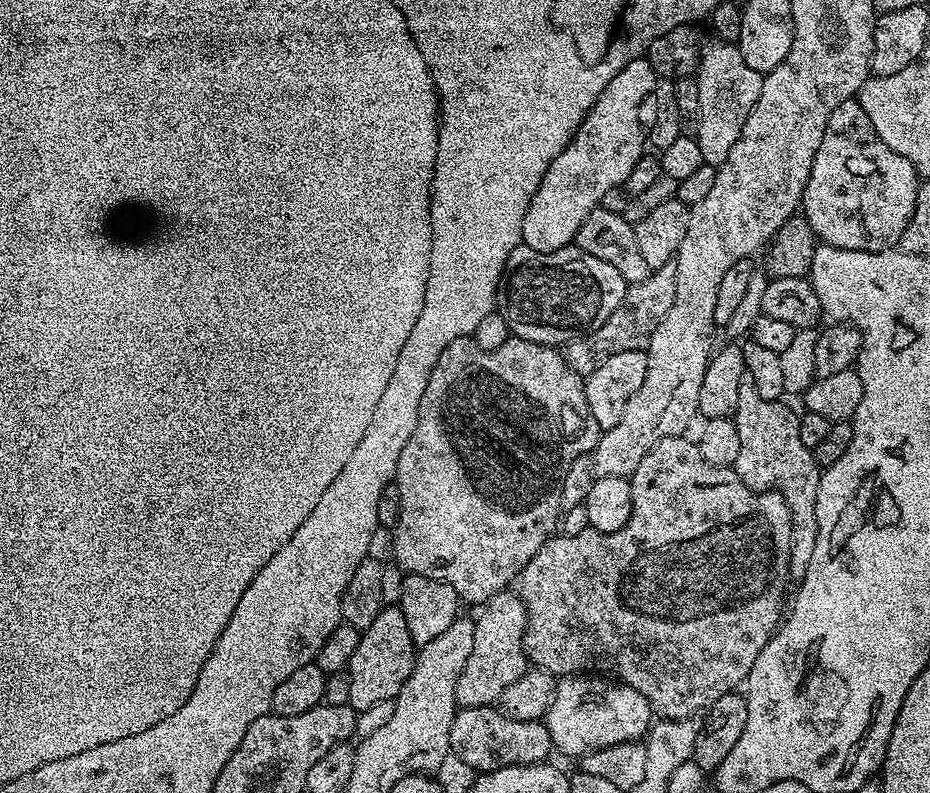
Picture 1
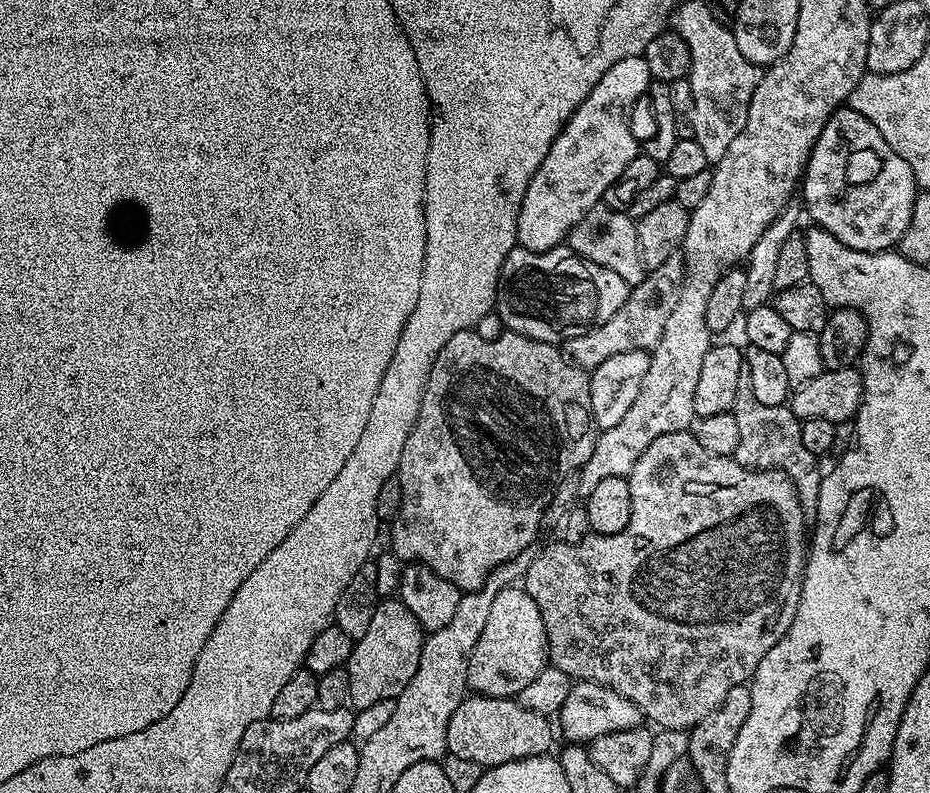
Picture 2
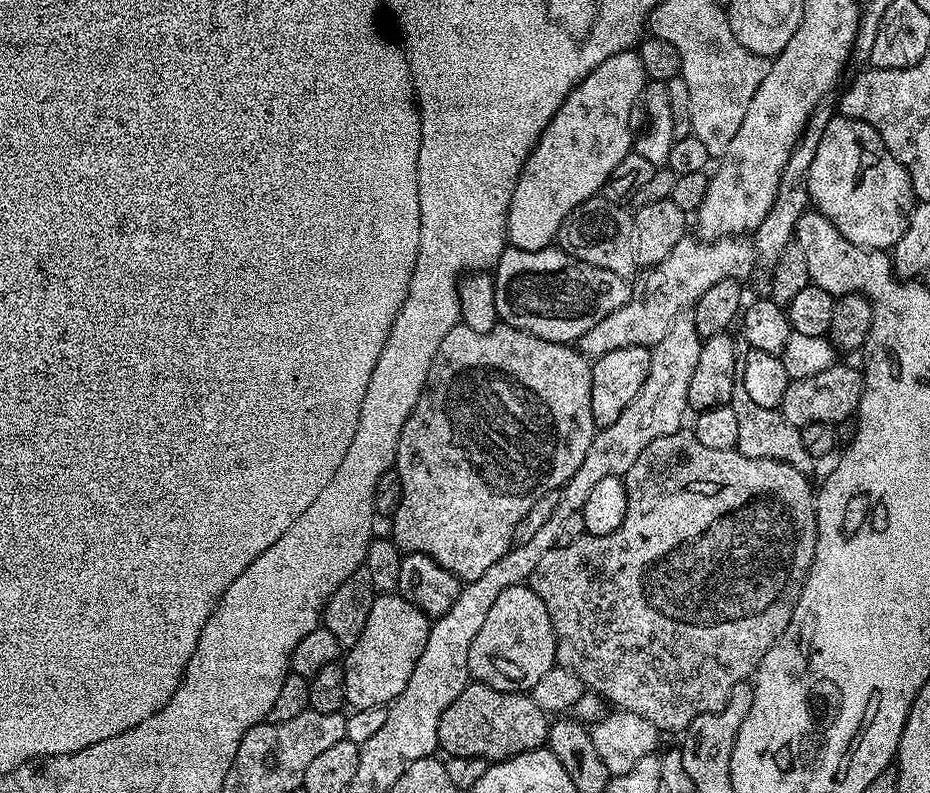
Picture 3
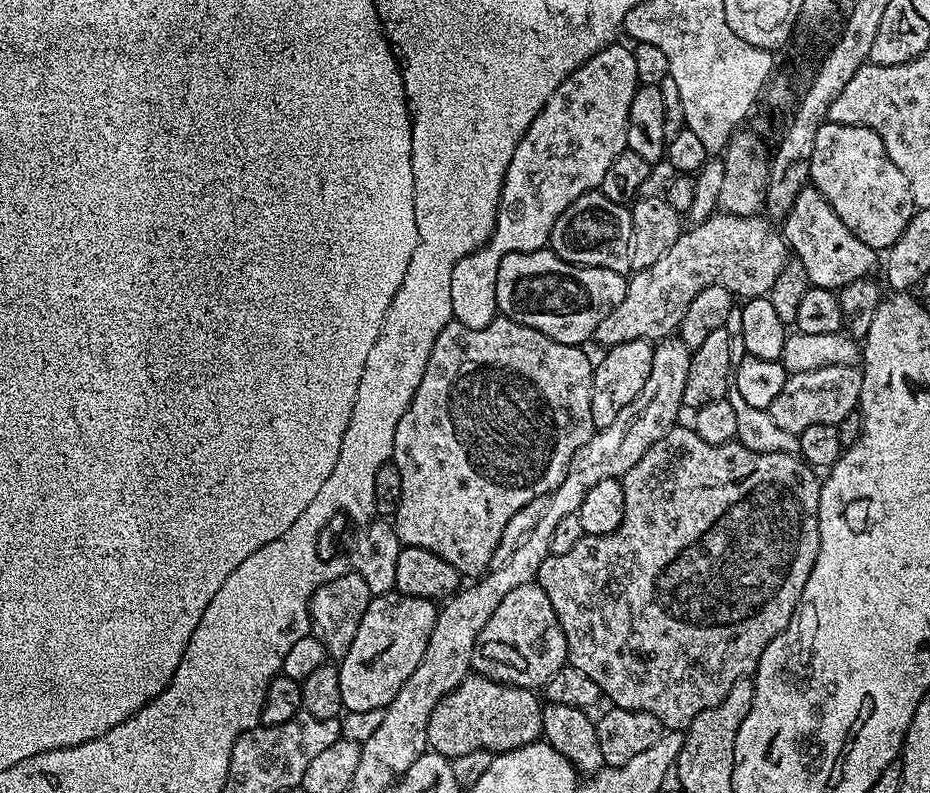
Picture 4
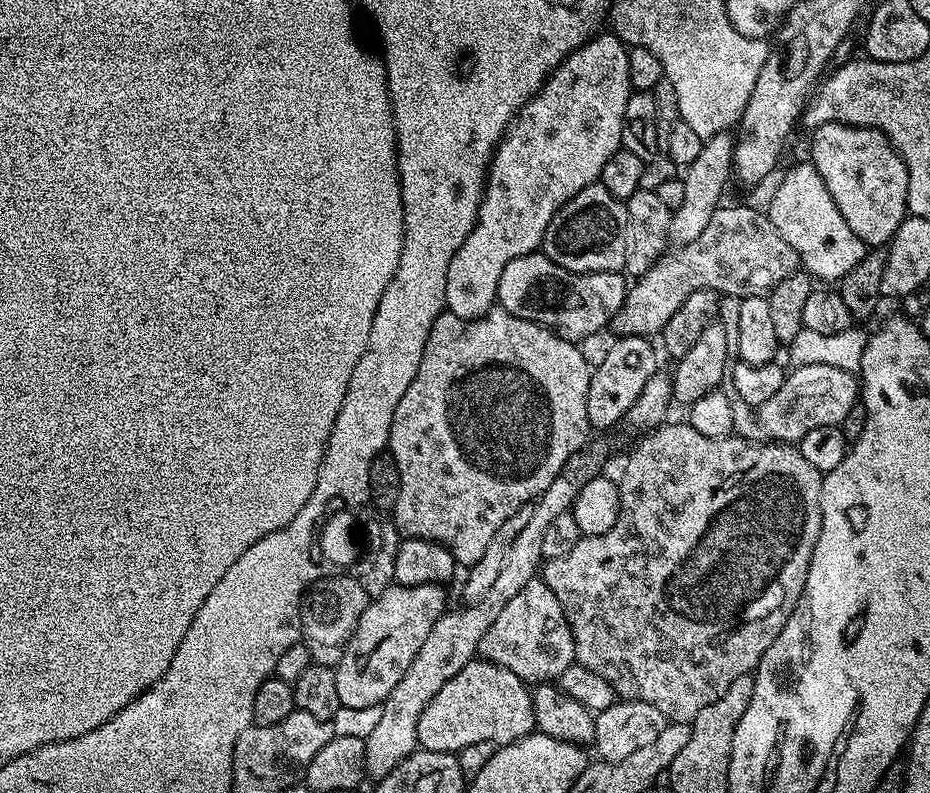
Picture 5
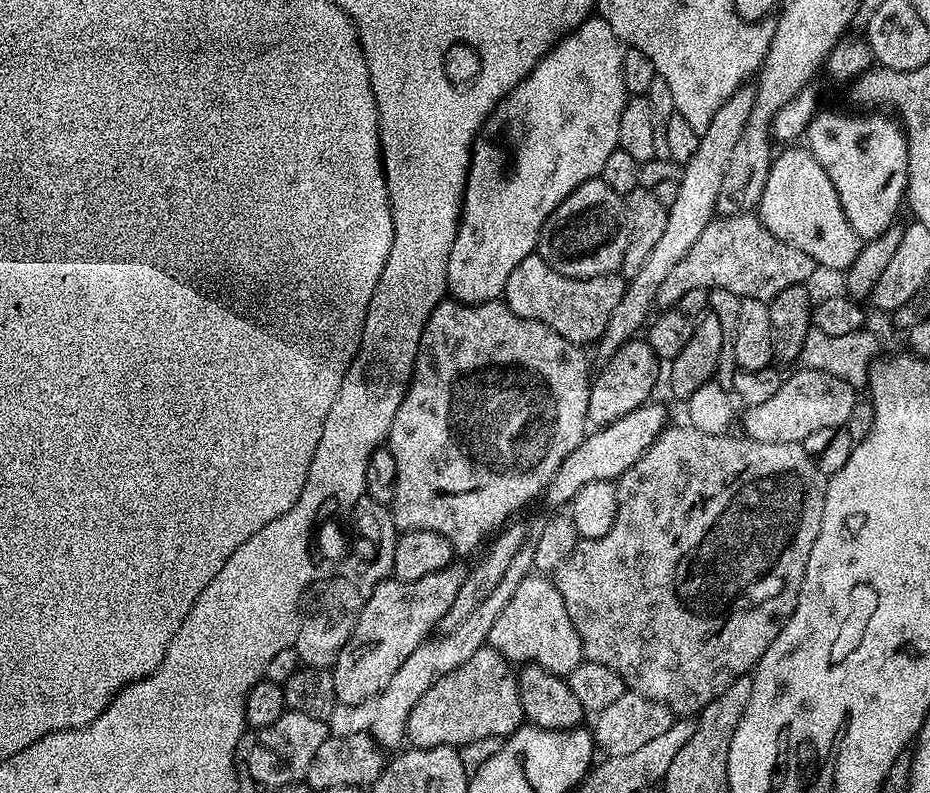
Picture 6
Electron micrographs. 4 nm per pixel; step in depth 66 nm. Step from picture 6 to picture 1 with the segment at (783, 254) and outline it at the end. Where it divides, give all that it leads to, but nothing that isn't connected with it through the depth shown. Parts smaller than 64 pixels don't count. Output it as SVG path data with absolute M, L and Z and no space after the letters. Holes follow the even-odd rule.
M675 263L649 271L648 277L642 282L628 285L628 289L618 306L618 310L614 310L614 314L610 314L610 318L606 318L606 322L602 322L602 326L598 326L593 332L585 332L582 336L576 336L573 340L568 340L562 345L564 360L573 370L580 373L581 377L586 378L591 372L598 370L598 366L602 366L602 362L606 362L606 358L610 358L610 354L623 354L625 350L647 349L650 338L658 326L658 322L662 322L662 318L666 318L666 314L674 306L675 289Z

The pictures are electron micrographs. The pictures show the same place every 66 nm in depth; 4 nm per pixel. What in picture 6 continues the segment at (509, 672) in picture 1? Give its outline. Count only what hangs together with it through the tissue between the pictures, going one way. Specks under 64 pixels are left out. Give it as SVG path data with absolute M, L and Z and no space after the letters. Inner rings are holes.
M530 574L514 590L514 598L506 602L502 614L490 626L487 647L498 650L513 666L537 664L556 676L568 677L584 659L582 638L566 614L566 602L558 594L555 583L547 575Z

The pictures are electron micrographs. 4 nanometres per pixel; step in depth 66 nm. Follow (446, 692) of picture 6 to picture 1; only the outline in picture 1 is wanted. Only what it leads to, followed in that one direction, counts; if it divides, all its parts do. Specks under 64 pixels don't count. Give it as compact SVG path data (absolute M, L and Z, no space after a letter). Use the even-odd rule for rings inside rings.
M496 706L460 708L454 718L454 726L450 726L450 742L452 743L451 755L462 758L462 762L474 766L480 774L502 770L506 766L543 764L551 757L548 755L553 755L554 752L550 730L544 720L519 720Z

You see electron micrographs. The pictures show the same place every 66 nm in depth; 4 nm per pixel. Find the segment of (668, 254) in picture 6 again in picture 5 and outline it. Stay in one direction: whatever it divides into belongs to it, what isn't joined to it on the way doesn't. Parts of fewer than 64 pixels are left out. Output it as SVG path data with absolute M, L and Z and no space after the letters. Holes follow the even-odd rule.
M731 135L711 136L709 140L704 141L702 154L694 158L694 162L687 165L686 174L683 173L682 179L686 186L686 199L682 206L674 209L672 214L672 226L669 234L671 243L676 246L683 246L694 242L706 226L710 226L710 218L721 207L720 199L724 196L724 191L728 188L728 179L731 181L734 176L732 167L732 155L736 149L736 141Z

